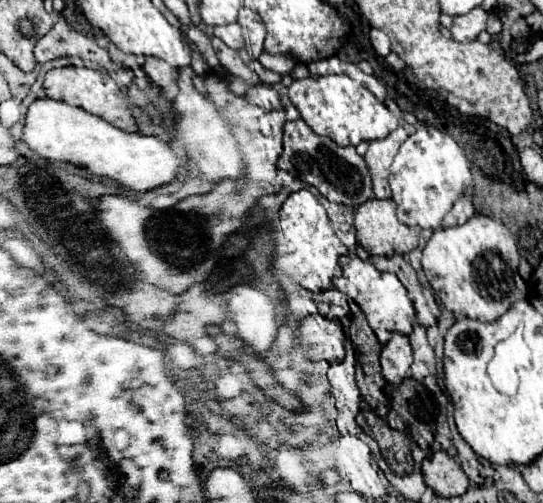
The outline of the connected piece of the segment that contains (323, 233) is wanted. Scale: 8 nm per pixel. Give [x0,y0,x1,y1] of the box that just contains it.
[274,190,348,292]

